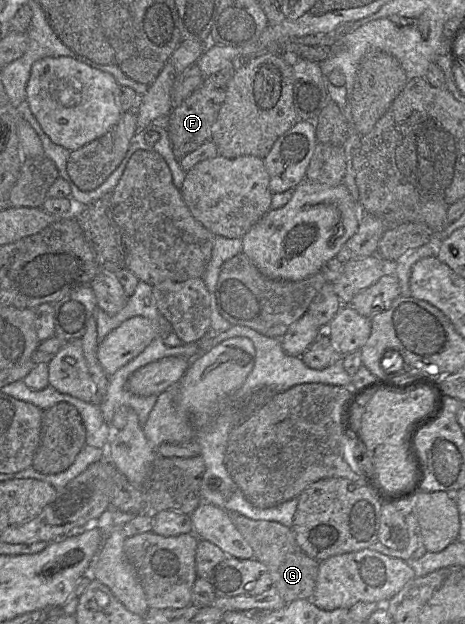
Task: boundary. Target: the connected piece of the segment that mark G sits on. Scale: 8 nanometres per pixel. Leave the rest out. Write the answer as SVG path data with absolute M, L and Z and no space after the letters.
M227 511L232 523L254 551L254 558L263 563L274 587L284 601L309 599L314 593L318 576L319 561L306 555L297 544L291 528L276 521L254 520L235 511Z

